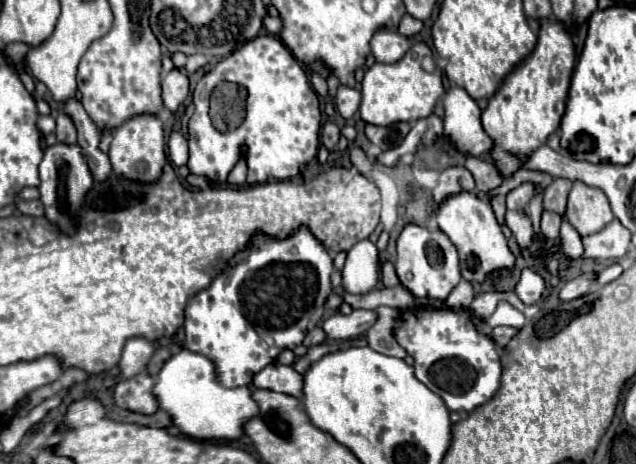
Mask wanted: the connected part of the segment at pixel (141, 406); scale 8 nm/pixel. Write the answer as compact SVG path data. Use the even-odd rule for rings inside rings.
M146 372L134 378L124 378L114 388L114 402L130 412L152 414L158 408L158 400L152 394L152 388L154 388L154 380Z

